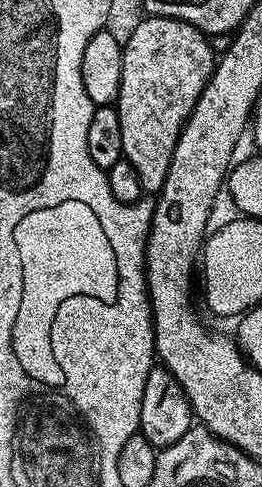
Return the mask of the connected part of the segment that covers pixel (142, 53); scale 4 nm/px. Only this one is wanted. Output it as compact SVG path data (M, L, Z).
M145 17L123 45L121 56L123 73L115 106L119 113L119 126L123 129L123 156L133 166L135 173L139 173L142 192L157 193L160 192L163 181L167 181L167 169L171 165L181 130L213 75L215 54L205 32L195 25L178 19Z

